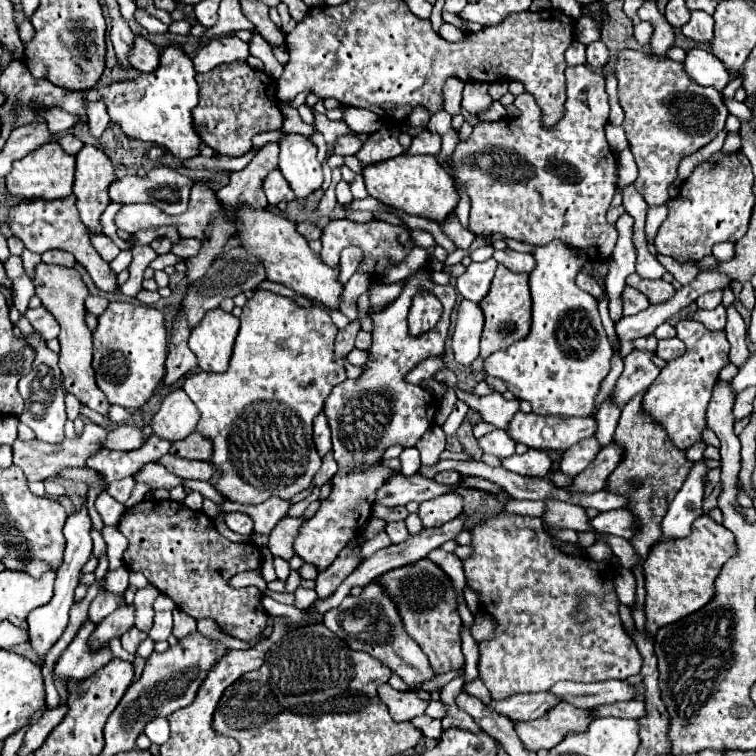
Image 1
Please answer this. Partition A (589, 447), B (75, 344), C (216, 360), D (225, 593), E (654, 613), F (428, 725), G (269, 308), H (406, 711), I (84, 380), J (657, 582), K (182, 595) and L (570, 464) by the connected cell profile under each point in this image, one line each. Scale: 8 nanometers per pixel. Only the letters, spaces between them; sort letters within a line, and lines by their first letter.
A L
B I
C
D K
E J
F
G
H

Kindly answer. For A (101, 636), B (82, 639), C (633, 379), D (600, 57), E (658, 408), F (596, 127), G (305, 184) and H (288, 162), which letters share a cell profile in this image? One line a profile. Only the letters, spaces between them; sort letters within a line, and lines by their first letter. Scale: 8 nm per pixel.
A
B
C
D
E
F
G H

